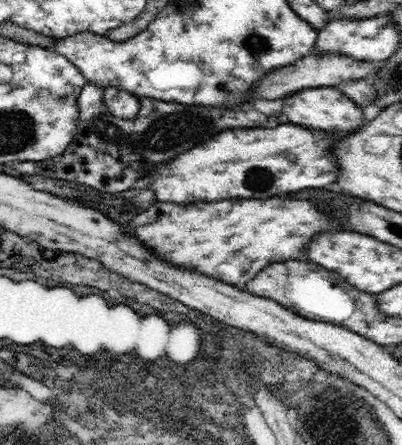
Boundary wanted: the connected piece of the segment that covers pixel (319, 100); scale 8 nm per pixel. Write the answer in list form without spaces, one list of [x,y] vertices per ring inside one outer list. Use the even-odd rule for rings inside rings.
[[[310,88],[310,90],[300,90],[296,94],[290,94],[284,98],[282,110],[290,122],[302,124],[308,128],[320,128],[326,132],[334,132],[334,130],[352,132],[352,130],[360,128],[364,122],[362,108],[358,108],[352,100],[348,100],[342,92],[338,92],[334,88]]]

